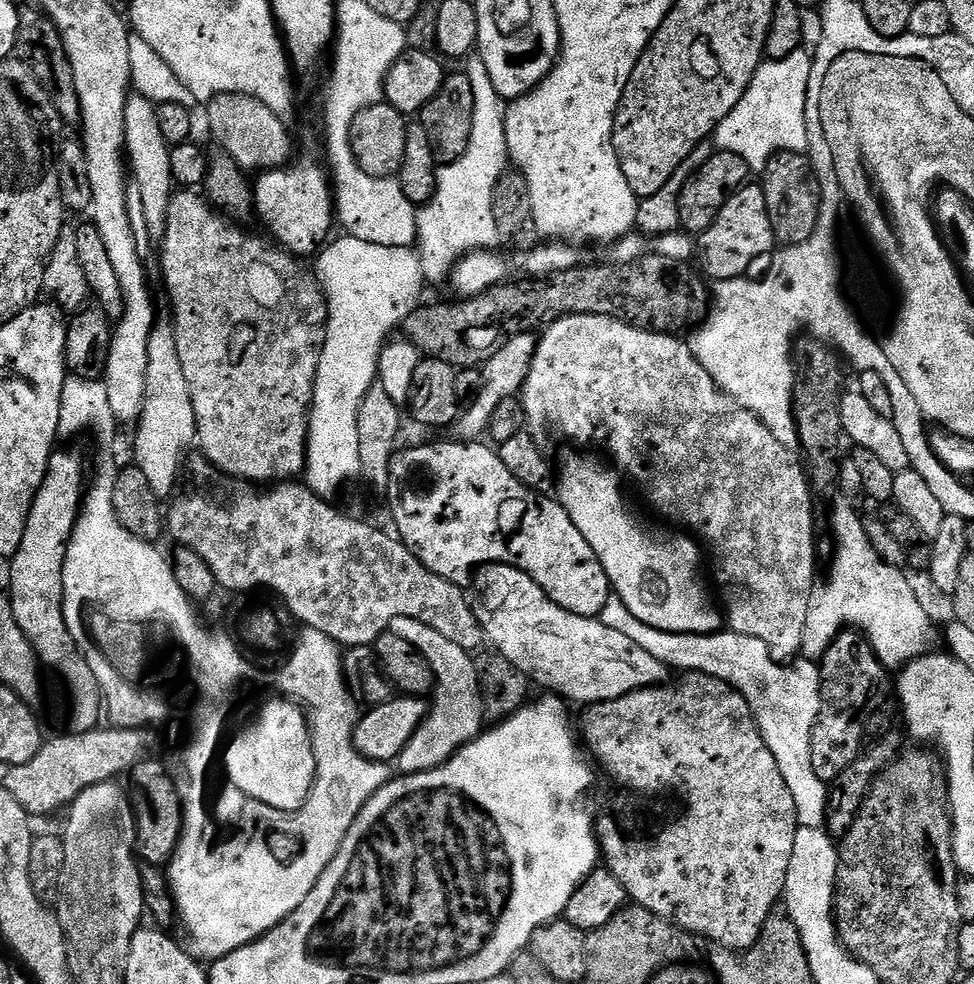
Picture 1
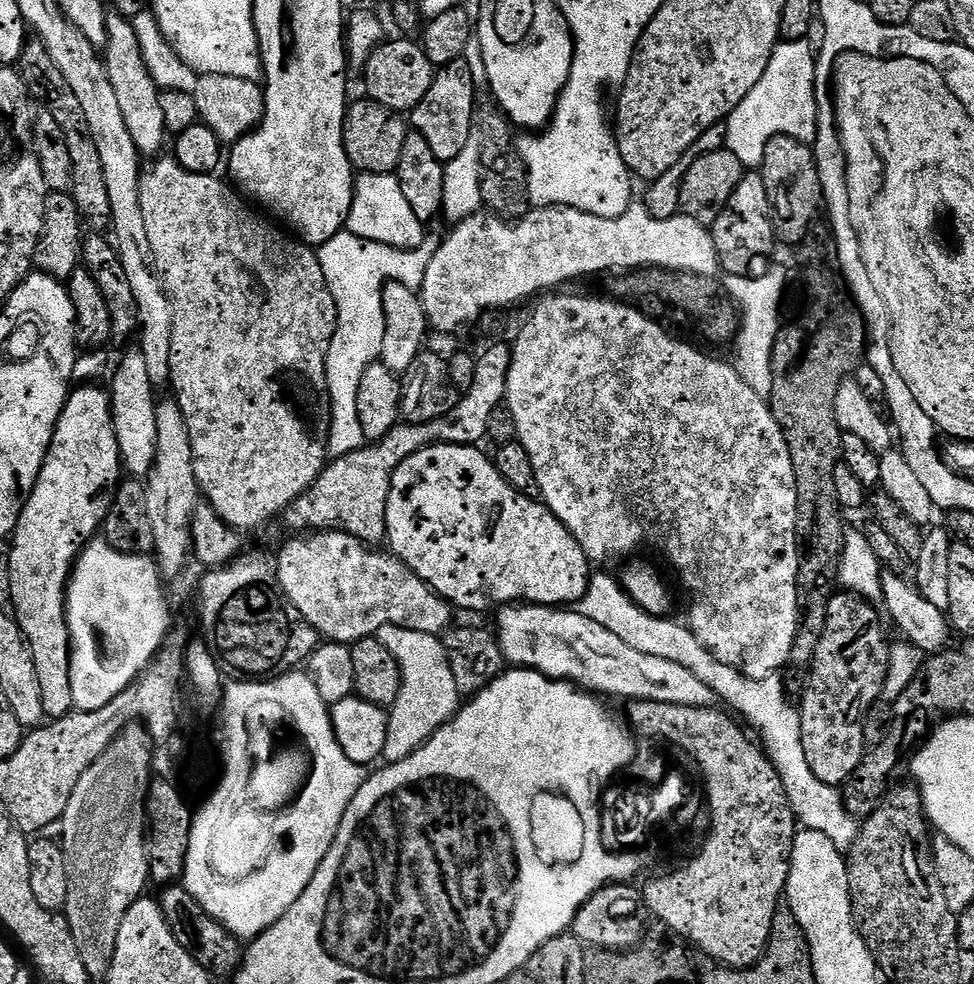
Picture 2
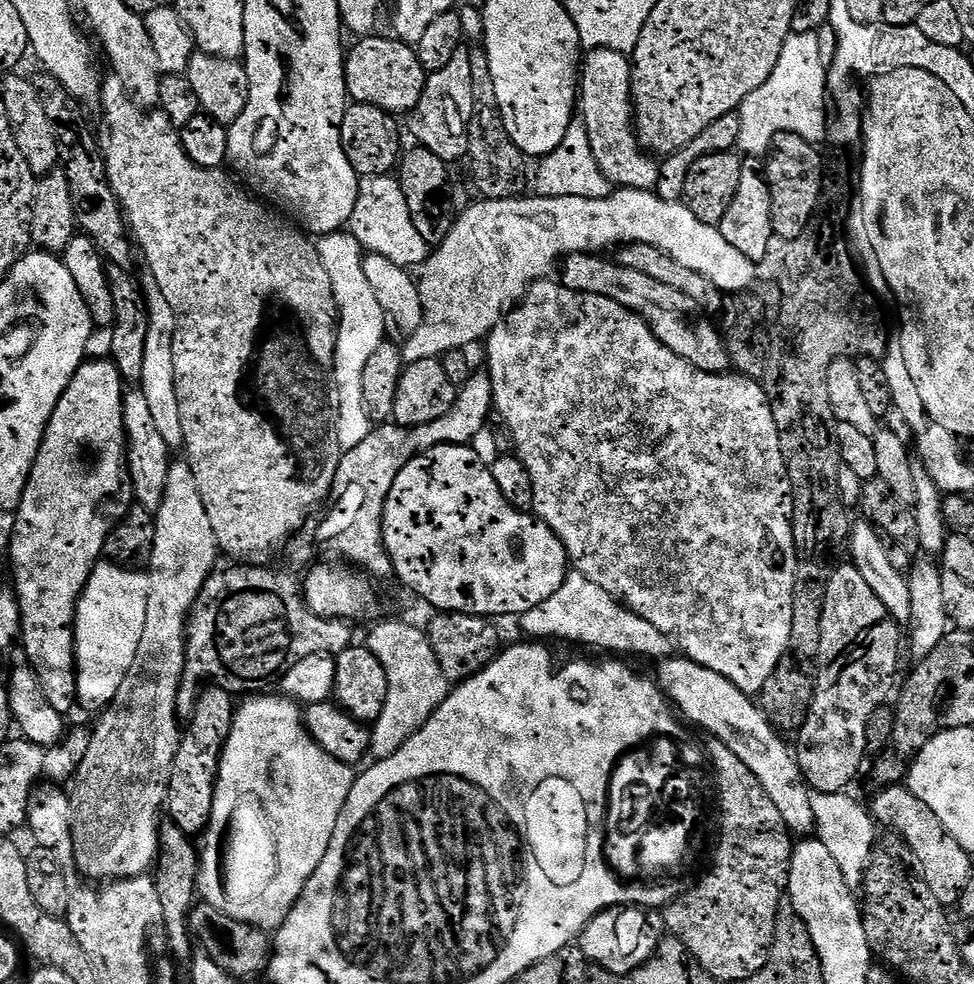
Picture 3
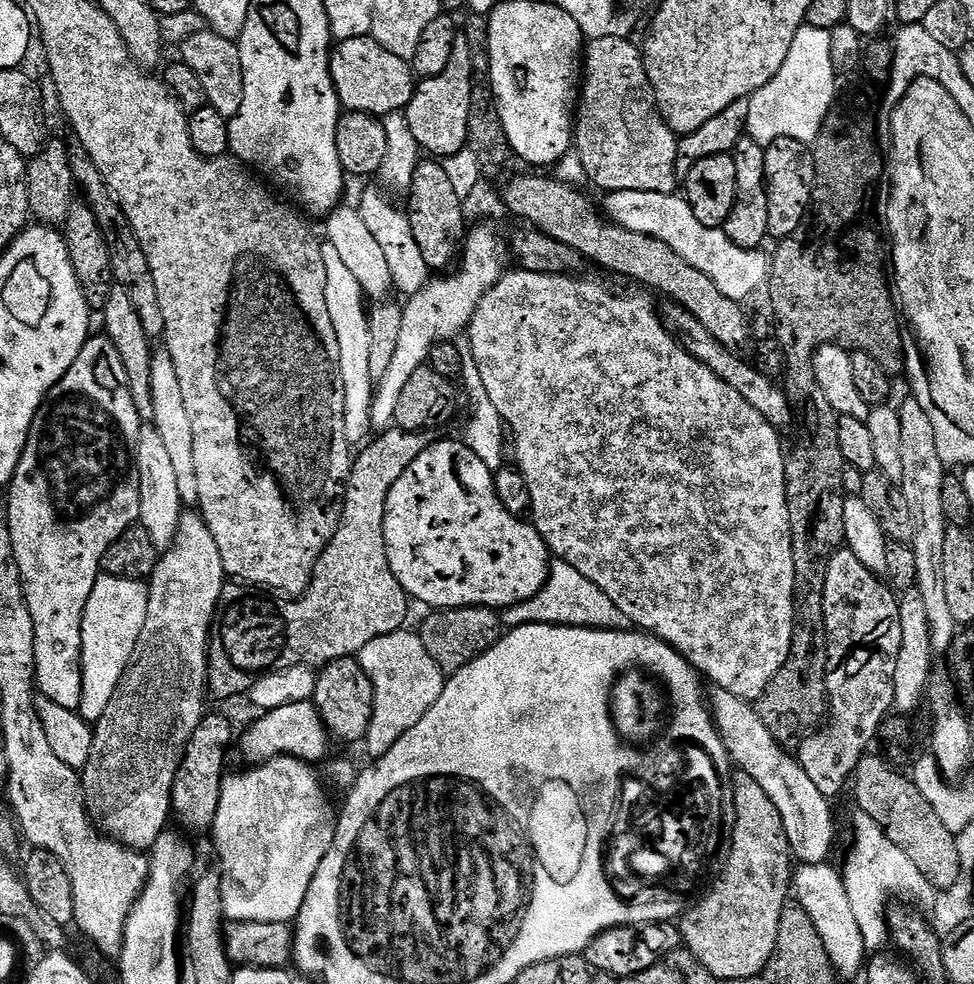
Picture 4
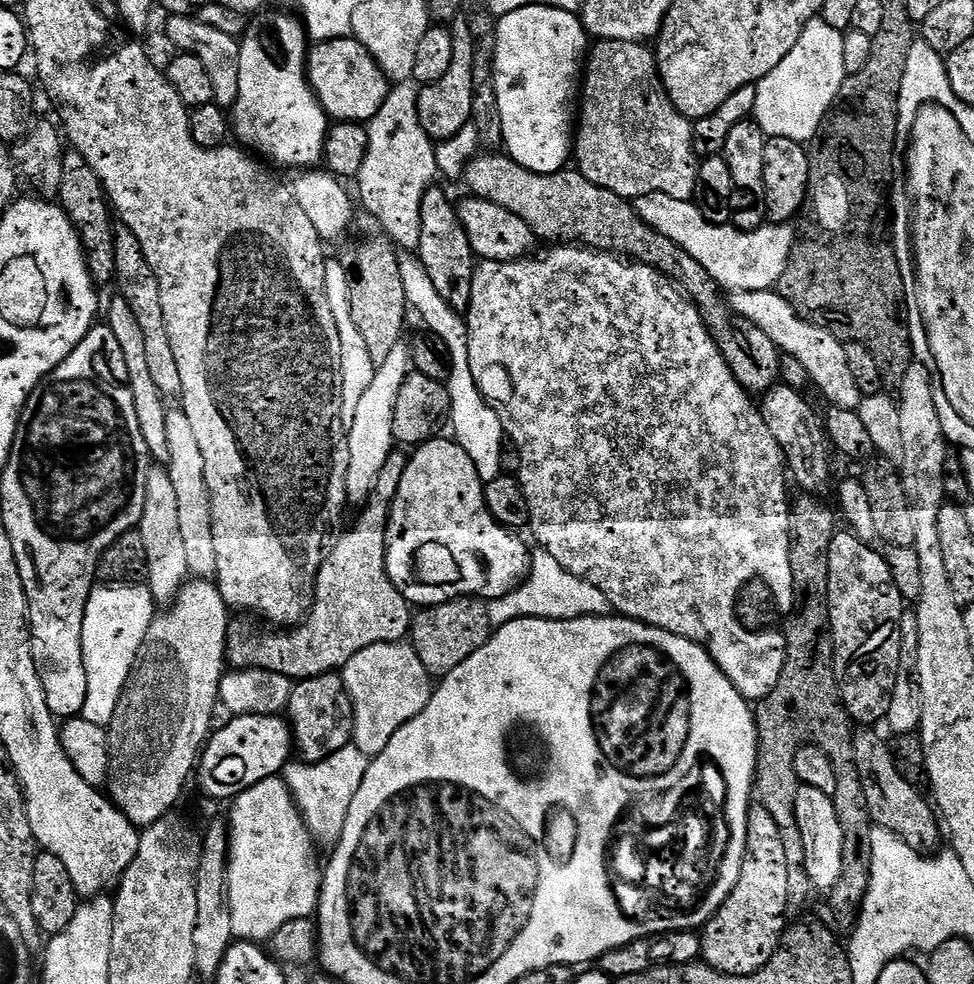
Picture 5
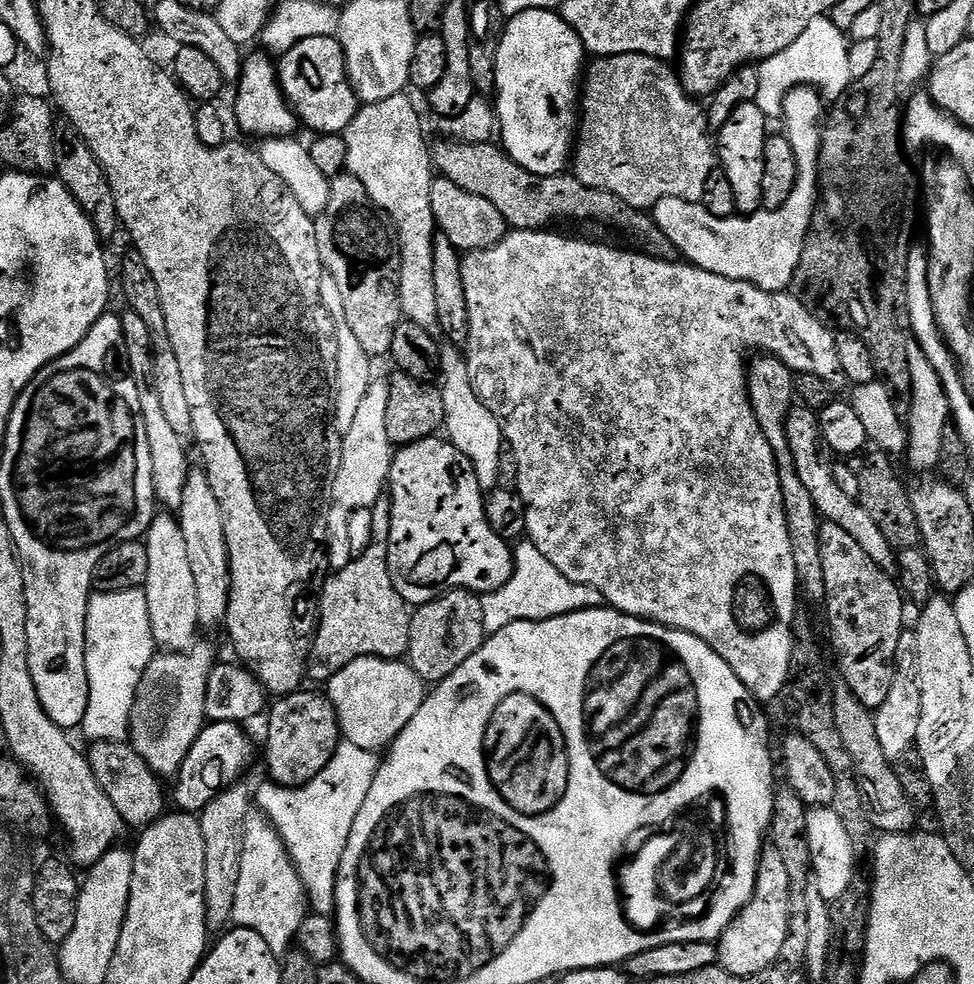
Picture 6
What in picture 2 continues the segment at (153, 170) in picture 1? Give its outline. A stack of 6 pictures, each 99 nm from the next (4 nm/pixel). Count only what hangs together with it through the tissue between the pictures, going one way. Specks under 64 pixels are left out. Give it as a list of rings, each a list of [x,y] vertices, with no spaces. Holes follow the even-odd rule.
[[[109,15],[108,42],[102,59],[108,67],[110,86],[114,86],[122,119],[126,121],[126,130],[130,130],[130,138],[134,138],[134,146],[140,151],[141,157],[159,157],[163,153],[160,151],[164,148],[164,139],[170,136],[166,117],[162,114],[161,89],[156,87],[154,78],[150,78],[150,70],[146,70],[146,58],[142,58],[142,46],[138,44],[138,34],[134,34],[129,17]]]

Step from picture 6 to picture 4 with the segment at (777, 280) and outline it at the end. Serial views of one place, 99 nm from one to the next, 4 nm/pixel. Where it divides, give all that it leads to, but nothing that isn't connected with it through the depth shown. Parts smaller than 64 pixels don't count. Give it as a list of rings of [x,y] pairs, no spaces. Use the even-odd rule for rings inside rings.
[[[622,190],[609,192],[603,197],[602,211],[608,219],[626,230],[634,230],[638,234],[646,234],[666,242],[690,266],[702,270],[726,294],[726,298],[744,302],[747,296],[765,287],[770,276],[769,257],[763,256],[763,251],[749,250],[734,246],[730,238],[720,228],[707,228],[694,218],[694,210],[690,210],[687,200],[680,194],[654,194],[642,190]]]

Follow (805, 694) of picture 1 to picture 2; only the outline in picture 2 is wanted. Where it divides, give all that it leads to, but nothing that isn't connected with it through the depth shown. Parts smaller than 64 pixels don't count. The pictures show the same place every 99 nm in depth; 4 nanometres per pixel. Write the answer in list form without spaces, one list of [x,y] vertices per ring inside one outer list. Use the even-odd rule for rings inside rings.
[[[600,570],[593,575],[586,594],[580,600],[578,611],[590,618],[590,622],[606,626],[610,634],[618,634],[626,646],[634,646],[634,650],[642,650],[642,654],[654,654],[654,658],[666,658],[669,662],[678,662],[678,666],[686,666],[686,670],[693,671],[698,678],[702,678],[702,682],[706,682],[706,686],[712,688],[716,697],[725,700],[733,713],[741,712],[764,738],[763,745],[770,751],[772,765],[782,778],[782,786],[797,821],[804,828],[826,834],[826,838],[830,838],[840,852],[847,853],[856,840],[858,821],[846,810],[839,787],[818,782],[818,778],[814,778],[814,770],[810,770],[806,753],[802,751],[800,709],[784,697],[784,688],[779,684],[779,679],[752,680],[737,668],[723,664],[714,658],[710,650],[706,650],[706,646],[702,646],[691,628],[683,623],[675,624],[672,618],[652,616],[642,610],[628,597],[623,583],[604,572],[607,571]]]

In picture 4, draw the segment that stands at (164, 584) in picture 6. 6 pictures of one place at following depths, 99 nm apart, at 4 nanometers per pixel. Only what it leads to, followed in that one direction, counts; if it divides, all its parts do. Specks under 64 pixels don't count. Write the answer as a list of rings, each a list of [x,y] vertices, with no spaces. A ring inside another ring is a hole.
[[[151,426],[141,427],[138,446],[136,447],[136,465],[138,466],[138,486],[140,487],[140,519],[139,523],[150,534],[157,550],[167,550],[172,547],[174,538],[178,534],[180,517],[186,511],[186,505],[178,494],[178,482],[176,472],[173,469],[171,458],[168,456],[166,445],[162,443],[162,438],[158,430]]]

